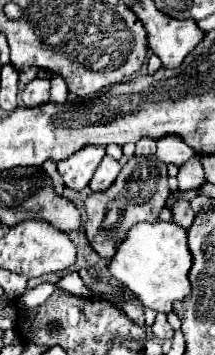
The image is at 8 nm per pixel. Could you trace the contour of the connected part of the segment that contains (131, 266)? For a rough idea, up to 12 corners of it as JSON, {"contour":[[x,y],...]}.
{"contour":[[138,223],[108,271],[144,307],[190,293],[186,231]]}

